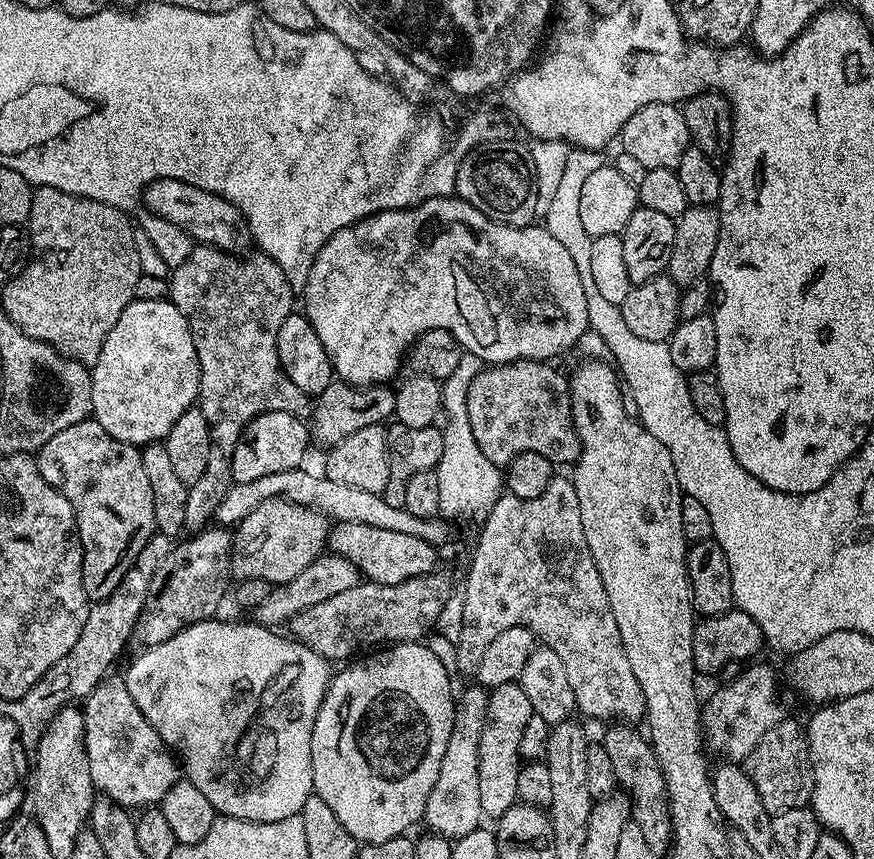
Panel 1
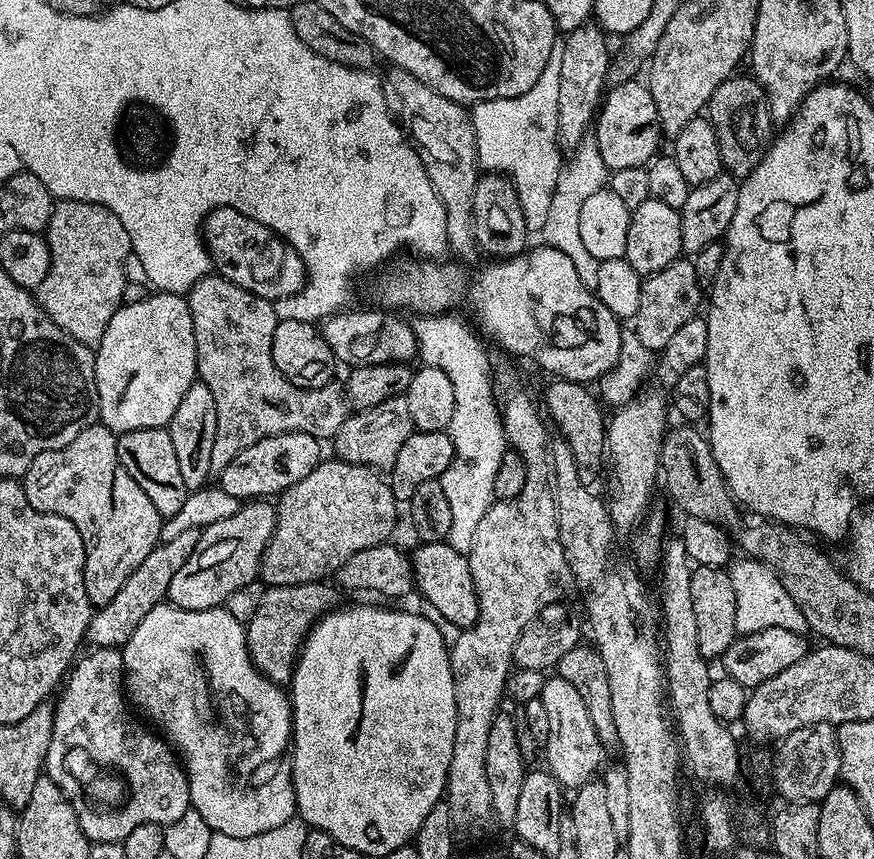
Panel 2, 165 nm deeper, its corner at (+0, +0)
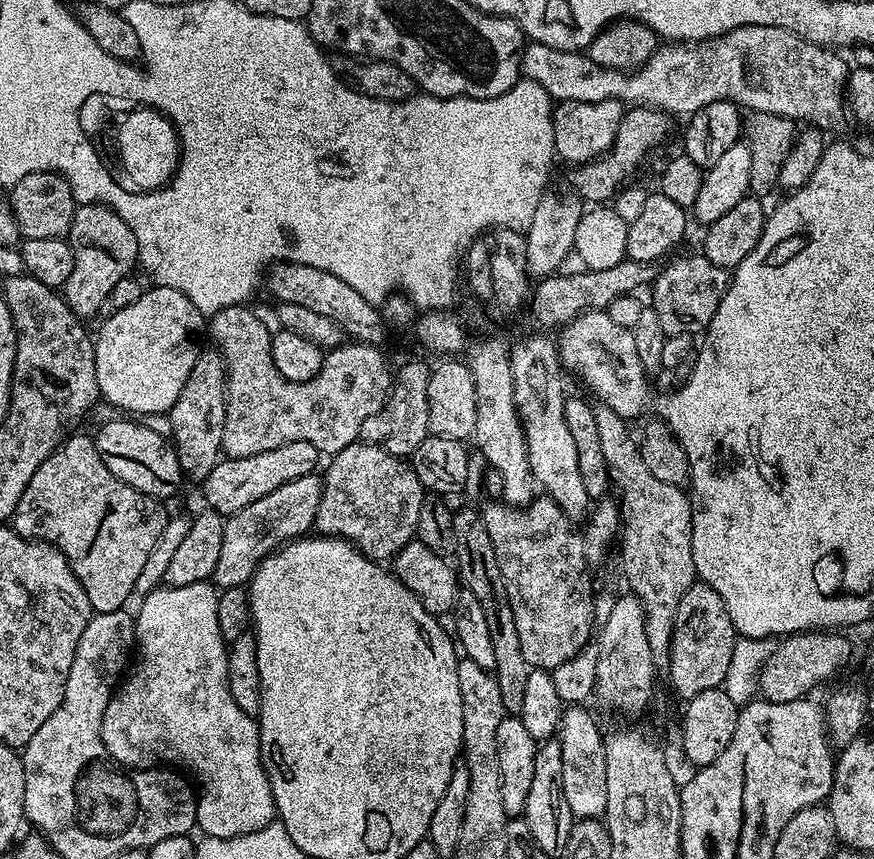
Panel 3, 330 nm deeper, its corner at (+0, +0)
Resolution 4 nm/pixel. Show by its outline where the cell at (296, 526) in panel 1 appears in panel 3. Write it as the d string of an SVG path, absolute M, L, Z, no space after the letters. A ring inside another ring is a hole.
M357 442L331 457L328 469L322 472L324 489L322 502L318 506L318 514L314 525L321 536L334 536L337 540L346 540L356 545L370 560L388 562L395 557L415 537L418 526L418 514L422 510L422 502L426 489L412 469L407 459L390 454L376 444Z

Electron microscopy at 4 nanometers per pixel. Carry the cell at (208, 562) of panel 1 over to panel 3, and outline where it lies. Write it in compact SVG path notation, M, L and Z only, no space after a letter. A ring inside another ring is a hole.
M319 475L294 478L294 482L278 486L278 490L266 494L266 498L250 502L246 510L238 510L238 514L227 517L222 534L222 554L218 558L214 577L215 587L223 590L247 585L269 554L287 544L289 540L311 533L316 522L318 506L322 502L323 489L324 481Z

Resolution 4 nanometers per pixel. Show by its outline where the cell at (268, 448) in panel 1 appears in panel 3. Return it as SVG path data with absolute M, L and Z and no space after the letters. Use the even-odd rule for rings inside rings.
M286 442L286 446L278 446L278 450L262 450L262 454L250 454L250 458L224 458L210 470L210 474L202 481L204 500L211 511L222 517L238 514L238 510L246 510L250 502L258 502L258 498L266 498L278 486L286 486L286 482L294 482L294 478L311 476L317 471L318 453L310 442Z

